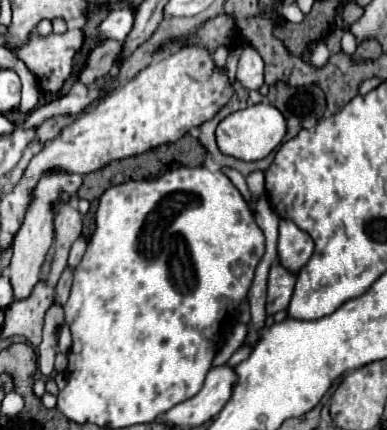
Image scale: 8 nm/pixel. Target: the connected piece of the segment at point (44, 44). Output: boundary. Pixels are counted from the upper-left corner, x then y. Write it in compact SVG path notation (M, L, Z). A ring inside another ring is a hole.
M80 28L66 30L64 34L50 34L46 38L32 34L28 44L16 50L16 54L24 60L24 64L30 68L30 72L38 78L38 84L46 92L60 92L64 82L74 74L74 58L80 52L84 44L84 32Z

